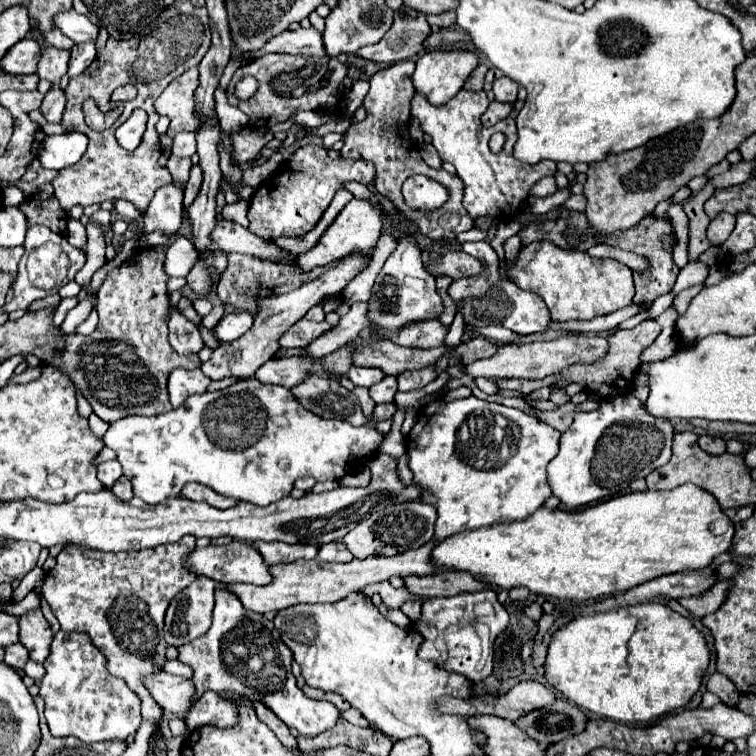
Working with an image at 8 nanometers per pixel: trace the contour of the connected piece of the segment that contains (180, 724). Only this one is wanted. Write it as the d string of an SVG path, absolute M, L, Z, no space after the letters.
M173 718L169 721L169 727L173 735L180 736L185 742L189 737L189 732L185 728L185 722L180 718Z

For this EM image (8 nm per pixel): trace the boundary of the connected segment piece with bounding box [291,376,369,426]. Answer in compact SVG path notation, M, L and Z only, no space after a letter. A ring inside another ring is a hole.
M305 376L297 386L291 388L291 394L305 410L317 416L345 420L353 426L363 426L369 422L359 408L357 396L329 378Z

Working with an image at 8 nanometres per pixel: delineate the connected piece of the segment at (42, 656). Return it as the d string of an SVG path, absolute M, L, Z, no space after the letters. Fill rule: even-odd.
M41 608L19 616L19 642L29 650L29 658L35 662L45 662L51 648L51 628L41 612Z

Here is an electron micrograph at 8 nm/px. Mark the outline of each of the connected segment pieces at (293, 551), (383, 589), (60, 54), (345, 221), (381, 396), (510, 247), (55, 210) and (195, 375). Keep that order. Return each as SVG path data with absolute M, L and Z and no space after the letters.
M255 540L253 544L259 554L267 560L265 564L273 566L273 564L289 564L295 562L299 558L311 560L317 556L319 546L317 544L285 544L285 542L263 542L263 540Z
M379 582L379 584L365 586L361 590L361 594L367 596L367 598L371 598L373 594L379 594L387 608L399 608L403 602L413 598L413 594L409 594L405 588L393 588L389 582Z
M43 44L39 68L35 74L43 80L49 80L51 84L59 84L61 76L67 72L67 60L69 60L67 50L57 50L51 44Z
M353 198L341 210L341 214L335 218L335 222L327 228L327 232L319 238L319 242L309 252L303 252L295 258L295 264L299 266L299 270L311 272L315 268L331 264L339 256L347 256L347 252L351 252L351 248L375 248L379 236L381 236L381 210L373 208L367 200Z
M385 376L381 382L373 384L369 388L369 396L373 398L375 404L385 404L395 398L397 392L397 378L395 376Z
M514 235L510 237L504 243L504 252L505 258L508 262L514 262L517 258L517 254L519 253L521 247L521 240L518 235Z
M33 194L33 196L27 196L25 202L19 208L27 218L27 226L43 224L43 226L51 228L57 234L65 232L67 212L59 206L55 196L47 198L47 200L41 200L39 194Z
M175 368L167 378L167 390L169 390L171 406L179 408L179 404L183 404L183 400L187 400L187 396L205 392L209 382L211 380L201 372L201 368L195 368L195 370Z

